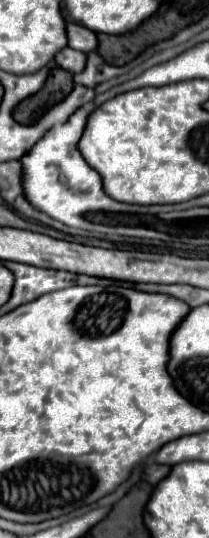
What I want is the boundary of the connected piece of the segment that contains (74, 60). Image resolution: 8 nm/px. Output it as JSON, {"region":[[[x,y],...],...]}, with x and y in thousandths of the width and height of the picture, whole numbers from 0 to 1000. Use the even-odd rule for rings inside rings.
{"region":[[[306,89],[287,97],[287,104],[268,104],[268,119],[344,138],[364,134],[392,134],[402,130],[402,119],[411,119],[411,100],[402,97],[364,97],[344,89]]]}

